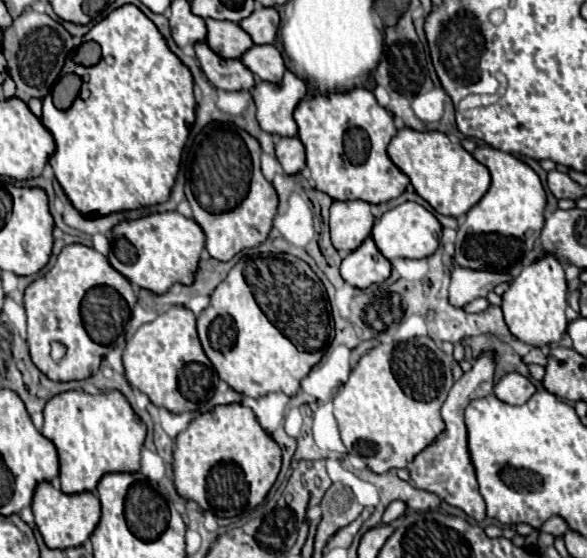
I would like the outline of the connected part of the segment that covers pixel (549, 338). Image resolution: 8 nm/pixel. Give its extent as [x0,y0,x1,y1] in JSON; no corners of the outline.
[503,254,567,346]

